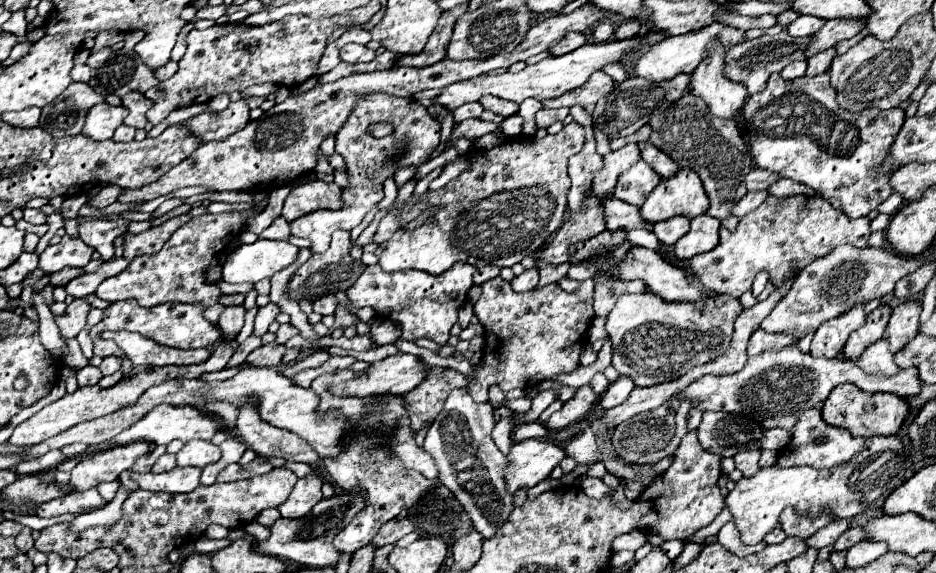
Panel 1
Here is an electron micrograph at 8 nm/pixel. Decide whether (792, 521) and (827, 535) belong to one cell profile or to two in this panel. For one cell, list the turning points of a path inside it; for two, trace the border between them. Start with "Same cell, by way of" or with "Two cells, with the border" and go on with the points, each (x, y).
Two cells, with the border (806, 541), (806, 538), (813, 536), (818, 530), (825, 528), (828, 524), (833, 524), (837, 519)

